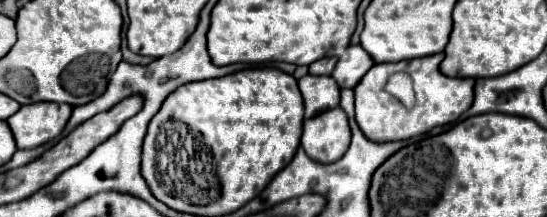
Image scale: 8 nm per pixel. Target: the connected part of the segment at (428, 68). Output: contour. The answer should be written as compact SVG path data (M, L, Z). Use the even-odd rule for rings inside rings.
M444 53L412 59L412 61L400 61L400 63L384 63L374 65L358 83L354 89L356 93L356 121L362 127L362 133L380 143L380 141L400 141L410 139L416 135L422 135L438 125L454 123L460 119L460 115L472 105L474 101L474 79L458 79L458 77L446 77L440 73L440 63L444 59ZM404 71L410 75L414 93L416 93L416 105L404 107L400 99L390 95L384 87L390 79L390 75Z

